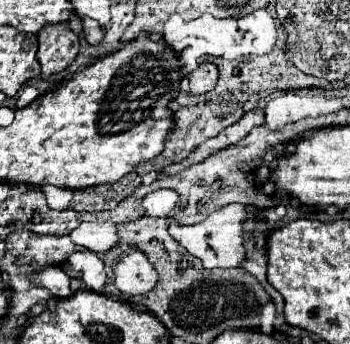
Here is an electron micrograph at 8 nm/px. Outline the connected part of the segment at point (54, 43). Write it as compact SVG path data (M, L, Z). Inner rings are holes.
M47 25L39 31L37 61L41 65L41 79L65 71L79 51L79 37L69 25Z

